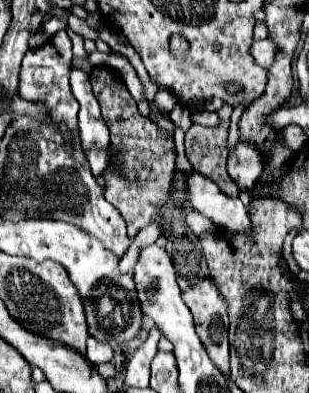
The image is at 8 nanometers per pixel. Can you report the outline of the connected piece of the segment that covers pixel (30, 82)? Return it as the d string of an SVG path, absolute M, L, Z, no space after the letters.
M66 30L54 34L46 44L28 50L20 68L20 94L26 100L38 100L48 106L52 122L64 122L74 134L78 134L78 102L70 90L72 70L72 42Z

